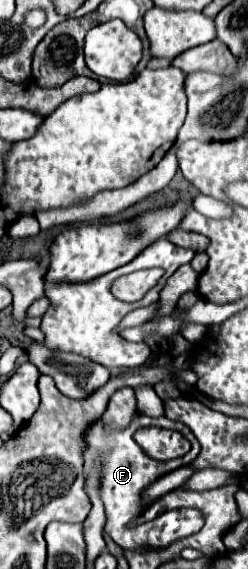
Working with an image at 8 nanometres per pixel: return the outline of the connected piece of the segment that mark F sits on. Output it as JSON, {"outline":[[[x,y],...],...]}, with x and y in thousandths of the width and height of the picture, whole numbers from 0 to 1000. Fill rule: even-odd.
{"outline":[[[544,726],[528,743],[504,750],[504,754],[480,754],[480,757],[448,757],[423,750],[415,736],[391,736],[375,740],[351,754],[343,754],[343,793],[335,793],[335,831],[343,831],[343,842],[383,828],[383,824],[407,824],[407,842],[399,842],[399,873],[423,888],[423,902],[431,902],[431,923],[423,923],[423,933],[456,944],[456,949],[500,967],[552,968],[560,965],[593,965],[593,961],[625,961],[657,965],[657,961],[681,961],[690,954],[738,947],[738,944],[762,944],[778,937],[794,937],[819,919],[827,919],[827,909],[810,898],[794,895],[714,895],[714,898],[673,898],[641,909],[625,909],[617,916],[585,916],[585,919],[552,919],[536,923],[536,916],[560,909],[560,902],[577,898],[577,866],[601,852],[617,852],[625,845],[641,845],[657,835],[770,814],[810,786],[802,786],[802,775],[786,772],[786,764],[770,761],[770,754],[738,743],[714,743],[714,740],[690,740],[673,733],[593,733],[577,726]],[[629,749],[657,754],[730,757],[762,775],[770,775],[770,793],[706,810],[673,810],[673,814],[641,814],[641,810],[609,810],[569,789],[560,782],[536,775],[536,761],[544,754],[560,750]]]}

